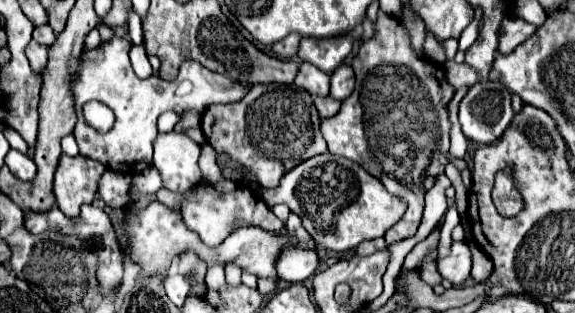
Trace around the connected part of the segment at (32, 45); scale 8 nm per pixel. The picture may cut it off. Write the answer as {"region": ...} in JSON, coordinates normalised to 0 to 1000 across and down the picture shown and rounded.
{"region":[[[59,125],[49,137],[49,150],[45,150],[42,169],[45,169],[49,195],[59,208],[59,220],[77,214],[80,195],[83,195],[83,150],[73,144],[73,137],[66,137],[66,131],[59,131]]]}

